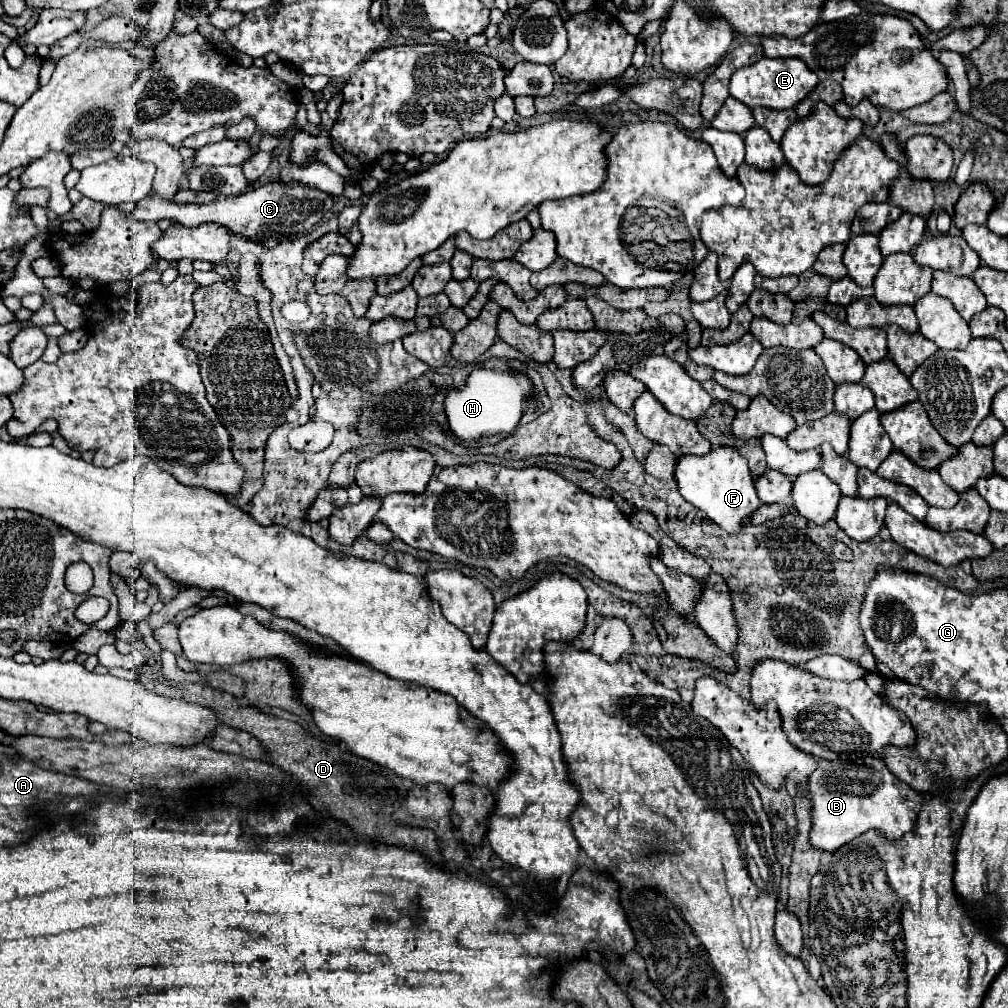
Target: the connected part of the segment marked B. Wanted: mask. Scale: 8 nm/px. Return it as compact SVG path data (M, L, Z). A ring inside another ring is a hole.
M840 755L834 761L822 759L810 777L810 793L814 817L810 843L830 853L866 831L878 831L888 841L896 841L914 829L924 803L922 793L916 793L908 783L894 777L880 757L870 755Z

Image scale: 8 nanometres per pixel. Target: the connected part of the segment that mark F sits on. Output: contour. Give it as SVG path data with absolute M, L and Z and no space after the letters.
M730 447L712 449L702 457L686 455L678 459L676 481L682 497L704 511L716 525L720 525L728 533L738 533L740 527L744 527L744 523L750 519L750 515L760 507L760 499L756 495L754 479L746 467L746 459L742 459L738 451L730 451Z

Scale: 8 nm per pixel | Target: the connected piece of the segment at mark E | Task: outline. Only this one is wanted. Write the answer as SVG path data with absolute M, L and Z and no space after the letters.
M764 57L754 65L738 69L730 79L730 95L744 103L746 107L766 107L766 109L794 109L808 93L818 85L818 77L800 59L770 59Z

